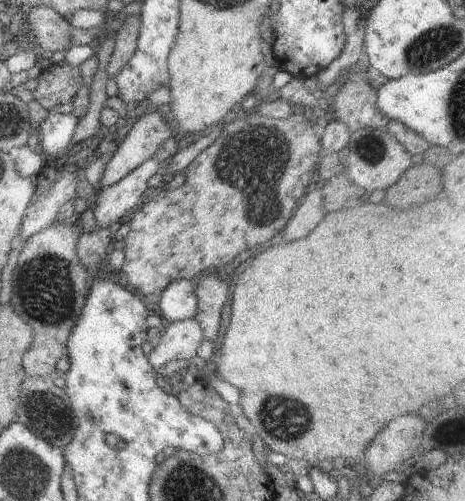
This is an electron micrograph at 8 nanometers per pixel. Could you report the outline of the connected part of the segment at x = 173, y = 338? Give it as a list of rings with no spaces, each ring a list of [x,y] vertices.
[[[194,317],[171,322],[154,343],[149,363],[157,372],[170,360],[193,359],[204,339],[203,330]]]

